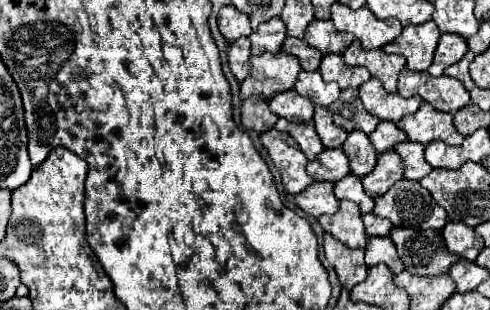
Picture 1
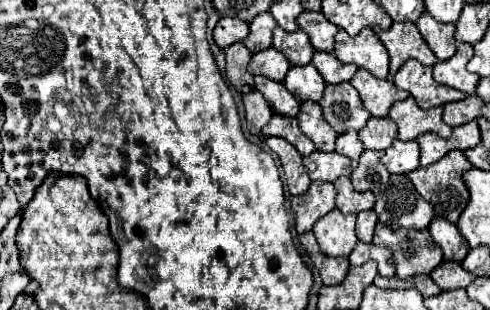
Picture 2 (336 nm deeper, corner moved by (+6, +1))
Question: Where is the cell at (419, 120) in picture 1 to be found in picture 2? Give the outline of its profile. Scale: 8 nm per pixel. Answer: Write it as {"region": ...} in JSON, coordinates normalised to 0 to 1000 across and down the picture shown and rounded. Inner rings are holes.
{"region":[[[835,310],[831,323],[798,342],[794,381],[814,406],[818,452],[847,452],[855,432],[867,432],[867,426],[888,426],[900,445],[916,445],[920,413],[900,387],[900,355],[904,355],[900,342],[863,355]]]}

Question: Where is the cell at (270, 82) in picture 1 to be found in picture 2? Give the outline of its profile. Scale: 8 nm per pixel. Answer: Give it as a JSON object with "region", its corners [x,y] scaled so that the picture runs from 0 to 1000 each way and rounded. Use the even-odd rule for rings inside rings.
{"region":[[[553,148],[553,155],[537,161],[537,168],[516,174],[516,187],[512,187],[512,200],[508,200],[508,232],[512,232],[512,239],[545,245],[545,252],[553,252],[553,258],[561,258],[561,265],[578,265],[578,252],[582,252],[582,239],[586,239],[590,213],[594,213],[594,206],[586,200],[586,187],[582,187],[569,161],[561,161],[561,155]]]}

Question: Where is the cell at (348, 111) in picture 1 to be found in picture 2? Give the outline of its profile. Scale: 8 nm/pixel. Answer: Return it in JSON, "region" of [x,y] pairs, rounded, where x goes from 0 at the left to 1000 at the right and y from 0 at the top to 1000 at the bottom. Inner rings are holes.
{"region":[[[712,265],[667,271],[651,335],[659,348],[663,387],[688,432],[708,419],[737,419],[757,374],[737,342],[737,316]]]}

